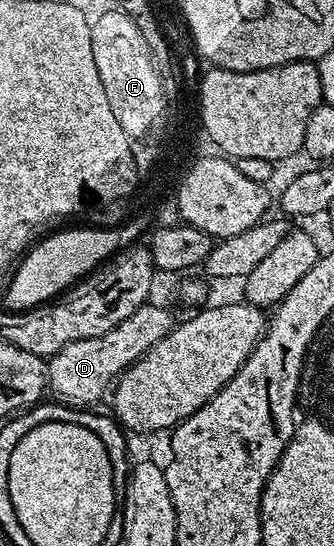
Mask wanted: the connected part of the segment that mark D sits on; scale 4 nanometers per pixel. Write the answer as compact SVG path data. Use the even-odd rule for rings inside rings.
M155 302L142 304L120 326L112 326L96 338L84 338L63 346L48 360L48 388L59 401L71 406L94 406L118 377L176 326L176 319Z

